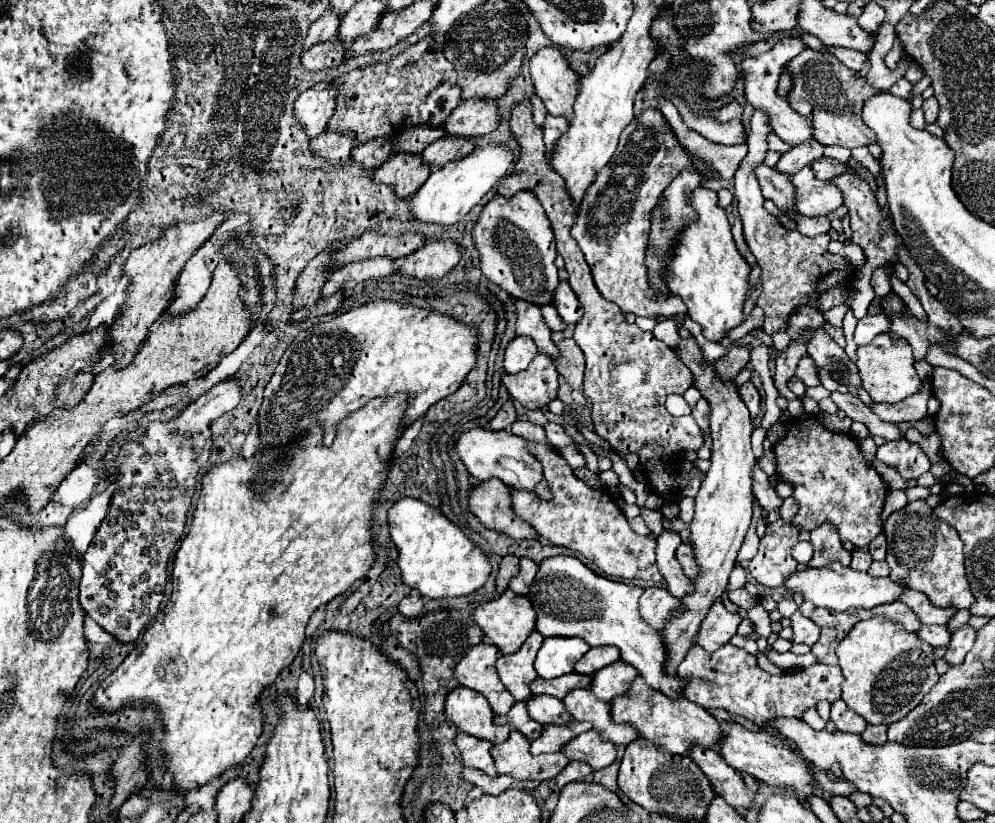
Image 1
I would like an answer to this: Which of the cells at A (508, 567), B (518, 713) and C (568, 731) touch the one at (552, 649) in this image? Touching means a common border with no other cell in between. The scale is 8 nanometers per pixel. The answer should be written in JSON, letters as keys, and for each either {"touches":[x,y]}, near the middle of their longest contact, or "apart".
{"A":"apart","B":"apart","C":"apart"}

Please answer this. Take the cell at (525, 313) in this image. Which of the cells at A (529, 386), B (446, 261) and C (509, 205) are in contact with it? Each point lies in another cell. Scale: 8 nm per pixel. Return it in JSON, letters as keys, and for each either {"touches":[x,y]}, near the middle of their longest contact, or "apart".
{"A":{"touches":[546,354]},"B":"apart","C":{"touches":[527,301]}}

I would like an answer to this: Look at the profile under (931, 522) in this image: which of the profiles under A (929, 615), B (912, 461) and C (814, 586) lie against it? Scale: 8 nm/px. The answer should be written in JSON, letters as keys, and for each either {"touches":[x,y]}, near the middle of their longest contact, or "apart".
{"A":{"touches":[929,599]},"B":"apart","C":{"touches":[895,582]}}

